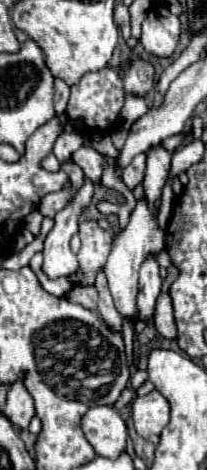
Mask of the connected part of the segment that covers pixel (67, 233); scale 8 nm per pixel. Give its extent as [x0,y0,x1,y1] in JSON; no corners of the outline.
[43,177,95,279]

